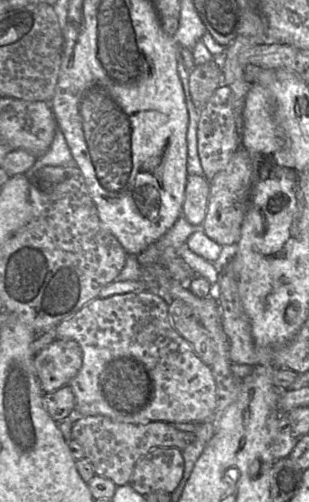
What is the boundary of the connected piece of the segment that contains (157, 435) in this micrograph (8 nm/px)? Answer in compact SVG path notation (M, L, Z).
M106 416L80 417L72 426L72 439L83 448L85 459L91 463L95 475L111 480L116 486L130 482L138 461L157 448L185 449L192 444L196 436L194 432L182 431L168 422L151 422L143 425L114 421Z

